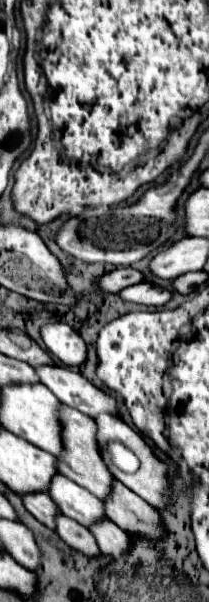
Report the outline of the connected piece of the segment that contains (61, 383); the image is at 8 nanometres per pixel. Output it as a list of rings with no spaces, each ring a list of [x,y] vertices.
[[[57,365],[35,367],[35,373],[39,381],[45,387],[49,387],[49,391],[53,391],[53,395],[61,403],[75,407],[89,417],[97,417],[103,413],[117,415],[117,407],[113,399],[105,395],[101,389],[97,389],[93,383],[89,383],[83,375],[73,373],[67,367],[57,367]]]

